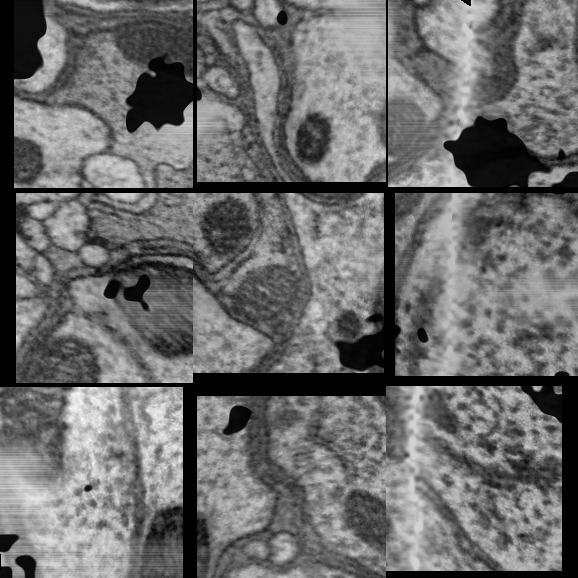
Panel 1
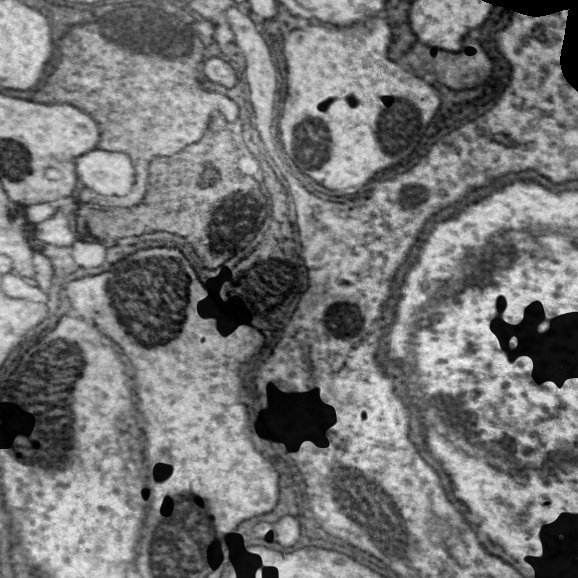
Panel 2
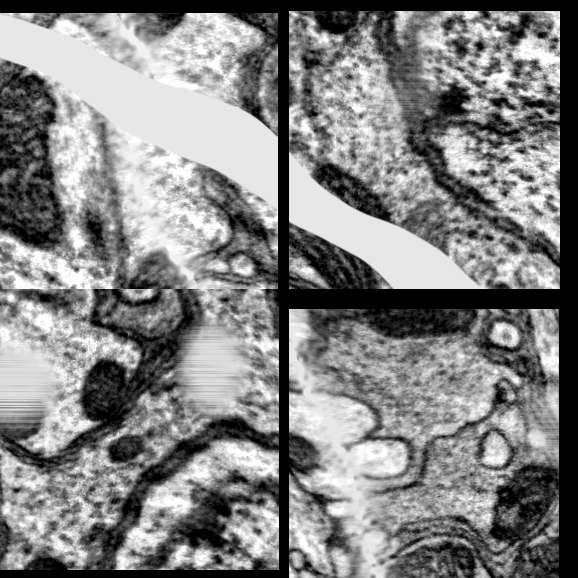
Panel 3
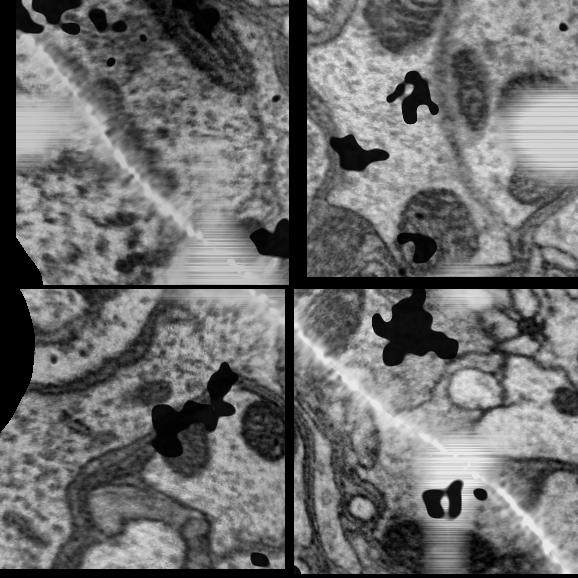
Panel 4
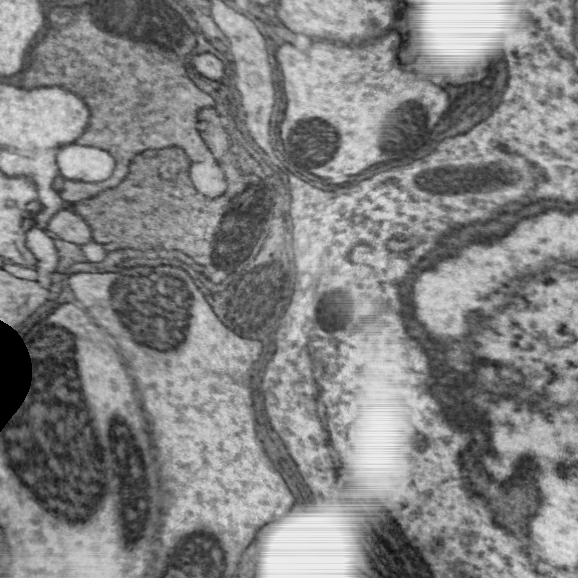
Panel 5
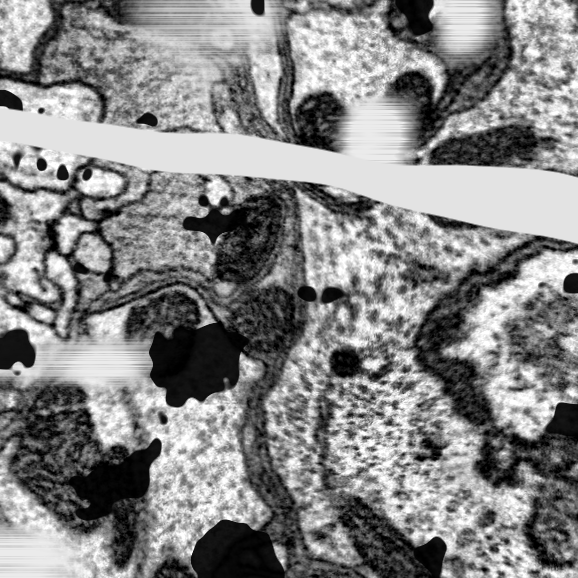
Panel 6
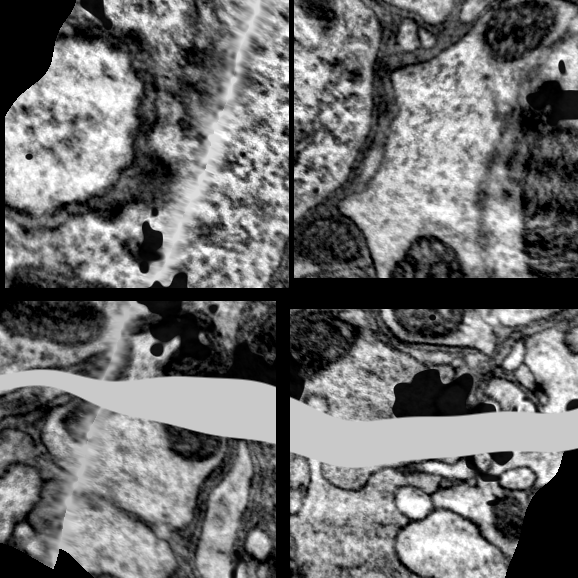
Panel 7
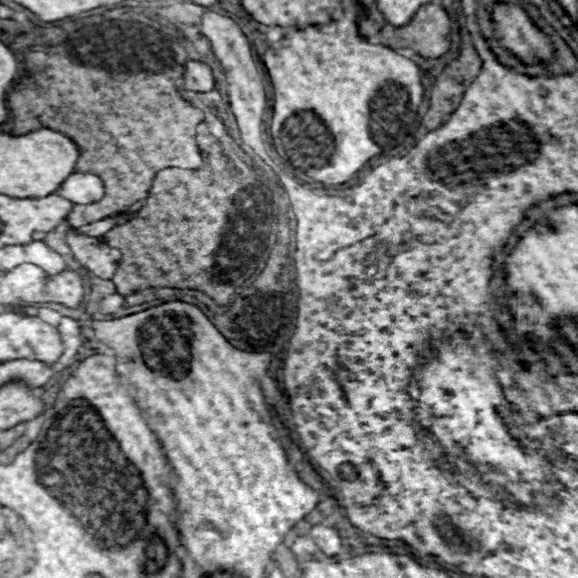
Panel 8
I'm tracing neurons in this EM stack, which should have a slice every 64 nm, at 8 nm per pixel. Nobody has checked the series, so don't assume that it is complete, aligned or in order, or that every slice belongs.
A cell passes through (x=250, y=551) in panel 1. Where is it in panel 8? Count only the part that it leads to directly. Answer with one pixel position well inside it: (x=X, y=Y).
(x=304, y=546)

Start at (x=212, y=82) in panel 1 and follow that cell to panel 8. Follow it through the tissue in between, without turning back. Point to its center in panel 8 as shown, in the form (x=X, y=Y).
(x=198, y=77)

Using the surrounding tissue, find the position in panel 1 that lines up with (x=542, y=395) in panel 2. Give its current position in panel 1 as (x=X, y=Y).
(x=519, y=397)

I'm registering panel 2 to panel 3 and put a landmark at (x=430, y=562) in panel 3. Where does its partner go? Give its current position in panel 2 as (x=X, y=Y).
(x=148, y=280)

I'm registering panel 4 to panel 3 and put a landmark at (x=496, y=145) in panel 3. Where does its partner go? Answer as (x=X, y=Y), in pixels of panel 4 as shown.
(x=79, y=125)

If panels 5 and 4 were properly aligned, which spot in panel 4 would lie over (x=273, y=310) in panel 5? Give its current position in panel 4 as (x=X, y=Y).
(x=313, y=230)

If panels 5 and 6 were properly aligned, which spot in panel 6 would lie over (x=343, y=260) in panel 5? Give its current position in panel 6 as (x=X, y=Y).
(x=357, y=311)

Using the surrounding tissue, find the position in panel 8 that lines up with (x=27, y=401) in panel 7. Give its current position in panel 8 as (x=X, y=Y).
(x=447, y=89)

